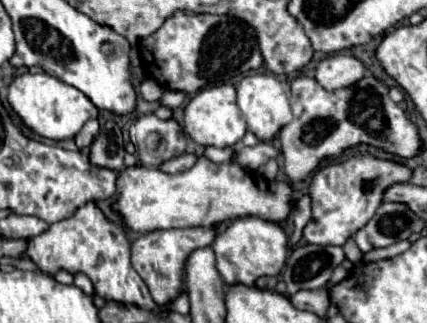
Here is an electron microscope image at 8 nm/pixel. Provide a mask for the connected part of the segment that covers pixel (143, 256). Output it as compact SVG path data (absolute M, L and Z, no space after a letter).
M196 226L196 228L154 230L154 232L140 236L136 242L131 244L132 266L146 282L146 286L158 306L168 304L170 300L174 300L180 294L186 256L196 248L210 246L214 242L214 238L216 238L216 226L212 226L212 228Z

